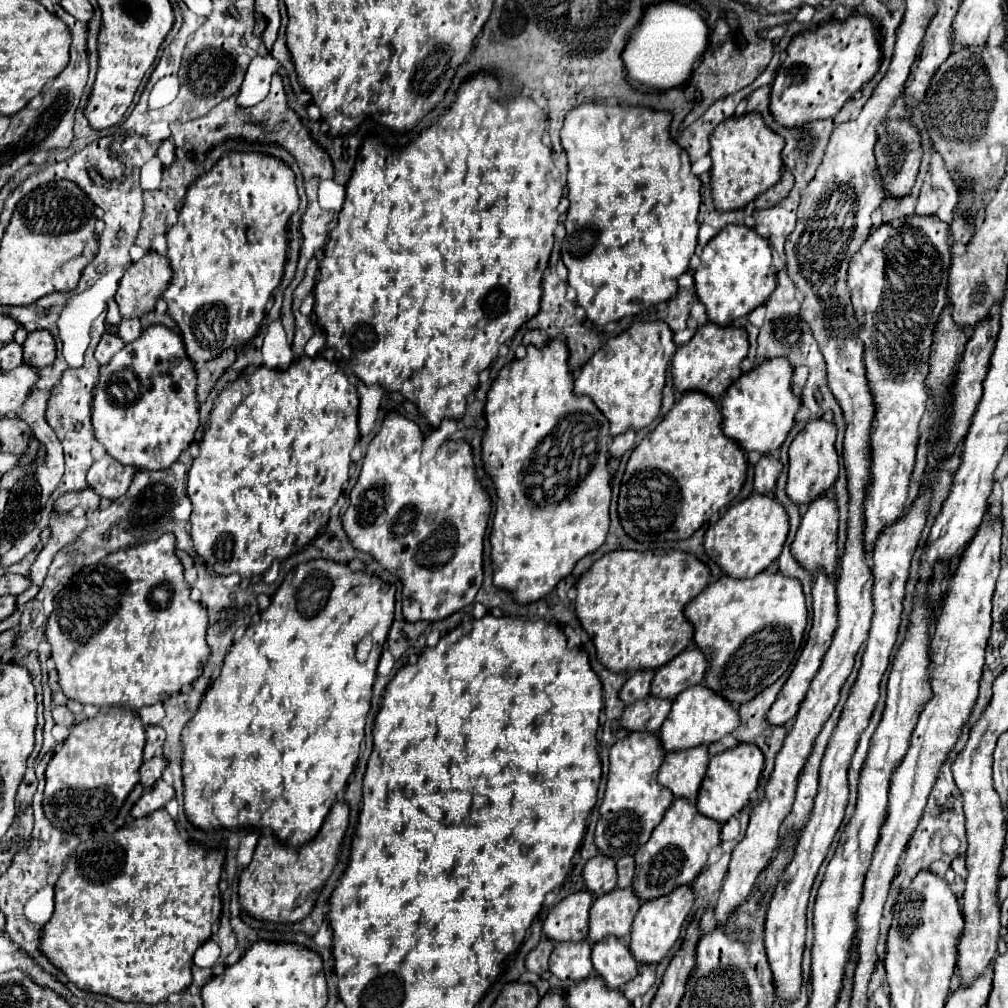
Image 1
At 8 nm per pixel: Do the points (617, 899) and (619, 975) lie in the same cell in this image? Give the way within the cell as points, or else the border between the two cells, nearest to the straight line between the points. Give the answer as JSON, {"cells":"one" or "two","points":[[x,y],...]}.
{"cells":"two","points":[[591,945],[594,945],[596,942],[599,942],[600,940],[603,940],[604,938],[610,936],[615,936],[620,940],[626,941]]}

